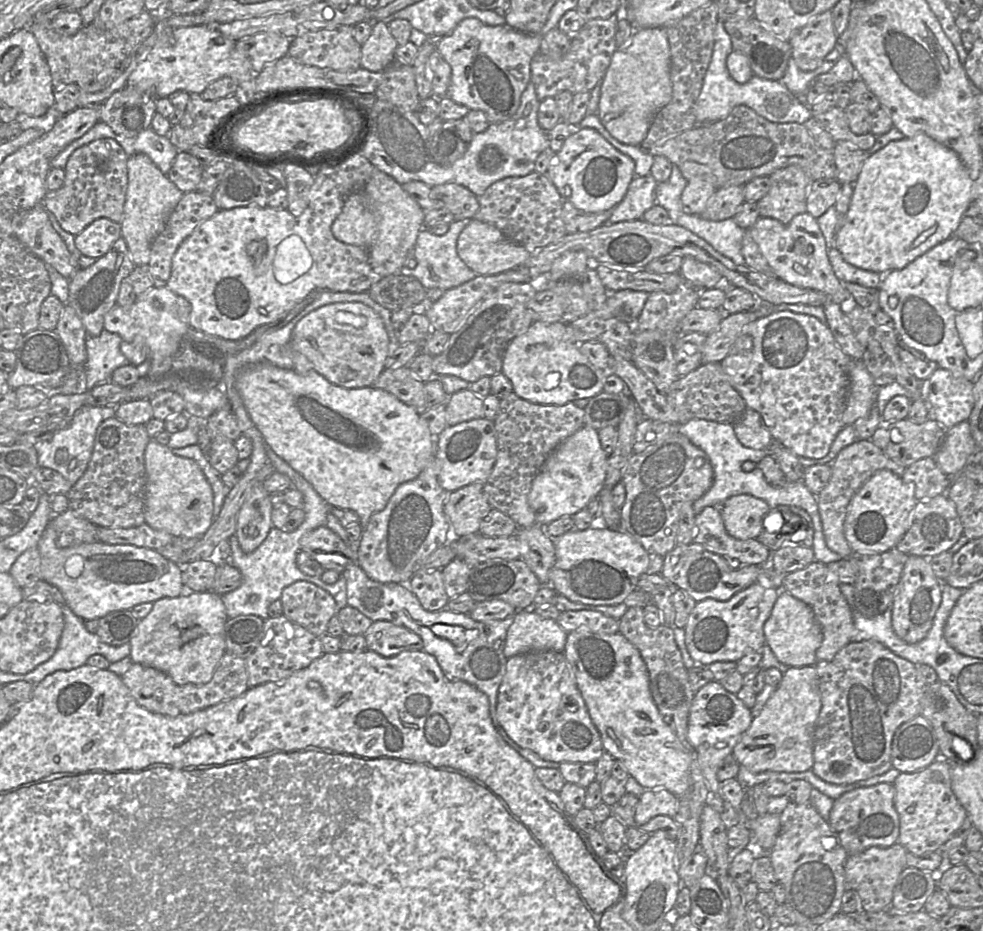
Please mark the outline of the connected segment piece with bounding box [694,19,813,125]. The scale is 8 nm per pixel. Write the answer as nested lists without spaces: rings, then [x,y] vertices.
[[[718,19],[714,33],[714,47],[711,61],[705,73],[700,94],[694,104],[696,125],[715,123],[725,119],[739,105],[753,109],[758,115],[775,123],[804,124],[813,117],[811,107],[802,103],[781,81],[769,80],[753,75],[745,84],[734,81],[726,67],[726,59],[733,51],[729,34],[724,23]]]

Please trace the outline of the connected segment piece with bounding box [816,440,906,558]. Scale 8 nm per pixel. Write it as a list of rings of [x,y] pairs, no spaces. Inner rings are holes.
[[[872,440],[855,441],[843,448],[830,464],[832,469],[831,478],[826,487],[816,497],[823,534],[830,550],[836,552],[842,558],[849,558],[852,549],[845,538],[844,522],[853,496],[876,471],[887,469],[902,477],[906,468],[896,464]]]

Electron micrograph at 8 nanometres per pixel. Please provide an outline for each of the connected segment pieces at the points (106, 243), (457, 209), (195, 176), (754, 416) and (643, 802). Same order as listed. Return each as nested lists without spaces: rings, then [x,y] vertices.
[[[98,218],[75,236],[81,255],[98,259],[104,256],[121,236],[121,225],[108,218]]]
[[[456,183],[431,187],[430,198],[433,200],[433,209],[448,210],[453,214],[455,221],[469,221],[479,210],[478,197]]]
[[[178,151],[167,177],[183,193],[197,191],[204,164],[188,152]]]
[[[746,408],[733,426],[738,441],[747,448],[768,450],[773,443],[773,438],[764,426],[760,414],[753,409]]]
[[[646,788],[639,797],[635,811],[637,826],[658,815],[674,818],[679,808],[679,798],[665,788]]]

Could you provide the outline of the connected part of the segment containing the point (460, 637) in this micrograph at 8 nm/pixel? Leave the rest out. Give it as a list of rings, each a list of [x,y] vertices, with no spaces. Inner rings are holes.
[[[348,564],[342,572],[346,580],[347,605],[358,609],[370,620],[390,621],[415,632],[423,642],[423,651],[437,660],[443,673],[451,679],[466,682],[482,691],[489,700],[492,724],[496,731],[509,737],[496,716],[499,688],[506,670],[504,643],[514,616],[479,622],[468,614],[448,609],[427,611],[406,584],[381,583],[370,579],[358,564]]]

